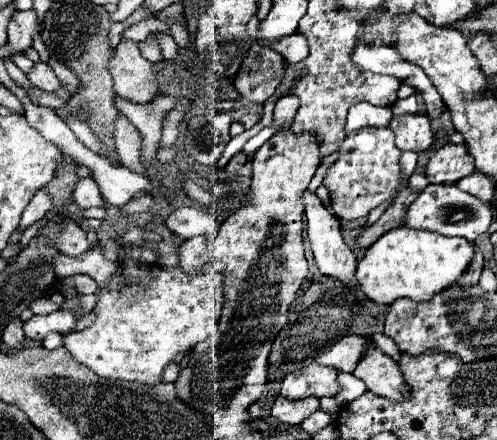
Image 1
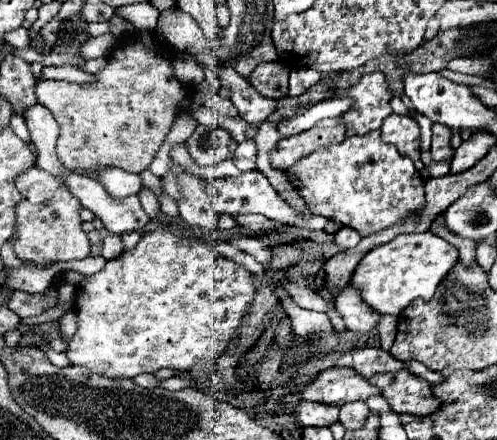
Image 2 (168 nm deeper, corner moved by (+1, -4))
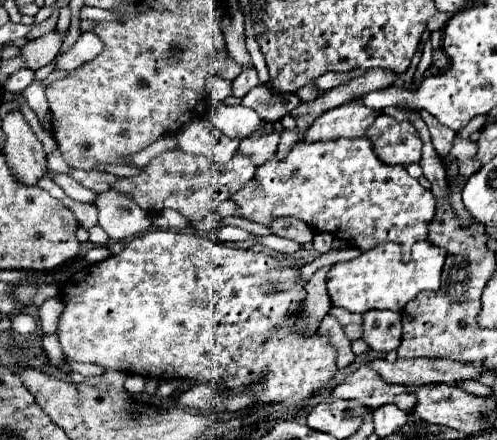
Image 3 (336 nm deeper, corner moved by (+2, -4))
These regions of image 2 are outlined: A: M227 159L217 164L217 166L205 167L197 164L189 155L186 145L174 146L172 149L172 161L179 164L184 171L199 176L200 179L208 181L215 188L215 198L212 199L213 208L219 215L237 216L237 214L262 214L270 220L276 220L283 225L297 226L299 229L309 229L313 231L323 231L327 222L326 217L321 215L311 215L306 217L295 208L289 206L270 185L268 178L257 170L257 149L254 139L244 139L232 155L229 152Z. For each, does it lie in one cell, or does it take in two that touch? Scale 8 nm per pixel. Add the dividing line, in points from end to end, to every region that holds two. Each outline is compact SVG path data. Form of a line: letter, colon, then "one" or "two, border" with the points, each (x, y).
A: two, border (233, 155), (232, 161), (239, 169), (244, 171), (256, 169)

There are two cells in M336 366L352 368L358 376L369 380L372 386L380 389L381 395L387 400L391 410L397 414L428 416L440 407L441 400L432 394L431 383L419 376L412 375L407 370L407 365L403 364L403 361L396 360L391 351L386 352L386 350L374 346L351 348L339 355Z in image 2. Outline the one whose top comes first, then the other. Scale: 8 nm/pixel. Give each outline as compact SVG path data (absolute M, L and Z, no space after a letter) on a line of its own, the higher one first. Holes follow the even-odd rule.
M363 346L351 348L339 355L336 366L352 368L360 377L369 380L380 372L396 372L407 369L403 361L396 360L391 351L380 347Z
M407 369L377 373L371 376L369 383L380 389L391 410L397 414L428 416L441 404L441 400L432 394L431 383Z

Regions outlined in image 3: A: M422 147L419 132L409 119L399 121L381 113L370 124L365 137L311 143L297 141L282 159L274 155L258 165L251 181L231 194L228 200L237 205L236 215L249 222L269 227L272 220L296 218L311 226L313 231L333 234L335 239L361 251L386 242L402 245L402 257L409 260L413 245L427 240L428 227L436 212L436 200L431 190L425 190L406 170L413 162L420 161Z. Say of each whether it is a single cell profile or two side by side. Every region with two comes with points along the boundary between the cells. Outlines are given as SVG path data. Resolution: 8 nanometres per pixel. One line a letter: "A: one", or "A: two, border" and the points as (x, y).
A: two, border (365, 137), (370, 141), (374, 153), (384, 163), (405, 167)

